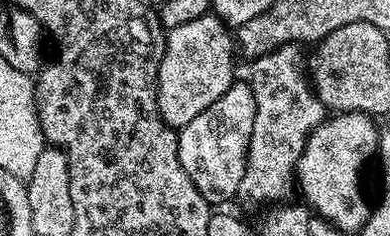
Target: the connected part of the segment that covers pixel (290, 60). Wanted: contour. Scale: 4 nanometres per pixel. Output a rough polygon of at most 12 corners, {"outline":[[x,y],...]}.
{"outline":[[297,44],[255,56],[240,196],[295,195],[298,159],[328,116]]}

